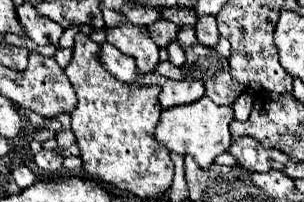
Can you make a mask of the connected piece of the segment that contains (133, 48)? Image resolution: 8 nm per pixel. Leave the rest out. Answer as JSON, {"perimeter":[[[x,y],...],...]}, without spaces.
{"perimeter":[[[122,23],[118,27],[106,27],[106,41],[118,47],[124,55],[136,59],[136,71],[140,75],[154,73],[158,59],[158,45],[152,41],[152,35],[146,25]]]}

